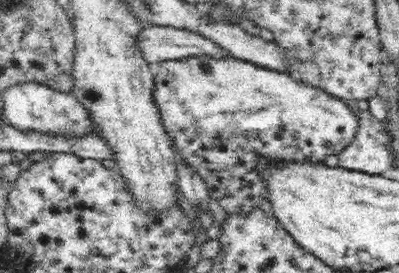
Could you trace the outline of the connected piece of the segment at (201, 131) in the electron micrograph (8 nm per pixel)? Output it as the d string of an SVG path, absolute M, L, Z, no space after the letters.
M232 55L221 59L206 56L181 58L180 60L166 59L157 64L155 71L155 101L159 107L165 130L169 132L170 136L174 137L178 150L181 150L181 156L186 159L188 164L192 165L192 168L198 171L198 174L201 174L204 183L208 187L209 196L217 199L227 214L230 214L230 212L240 212L240 210L250 212L250 208L256 208L256 206L269 208L266 191L262 189L263 181L258 177L258 173L254 171L254 160L256 160L258 154L265 154L265 156L269 156L272 160L280 160L281 158L282 160L295 160L296 162L306 162L306 160L310 162L323 161L329 154L340 154L356 138L363 116L354 108L350 108L342 99L303 83L296 76L287 72L287 70L276 71L265 69L253 62L251 63Z

